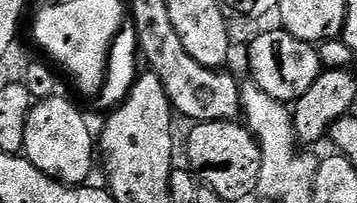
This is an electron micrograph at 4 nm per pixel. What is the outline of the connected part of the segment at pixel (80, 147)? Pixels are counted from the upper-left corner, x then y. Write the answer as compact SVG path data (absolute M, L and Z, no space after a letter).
M53 95L33 104L26 119L26 139L23 156L28 158L38 171L60 181L64 185L80 187L92 173L92 149L94 153L94 129L88 126L86 118L80 114L76 105L71 105L66 98Z

